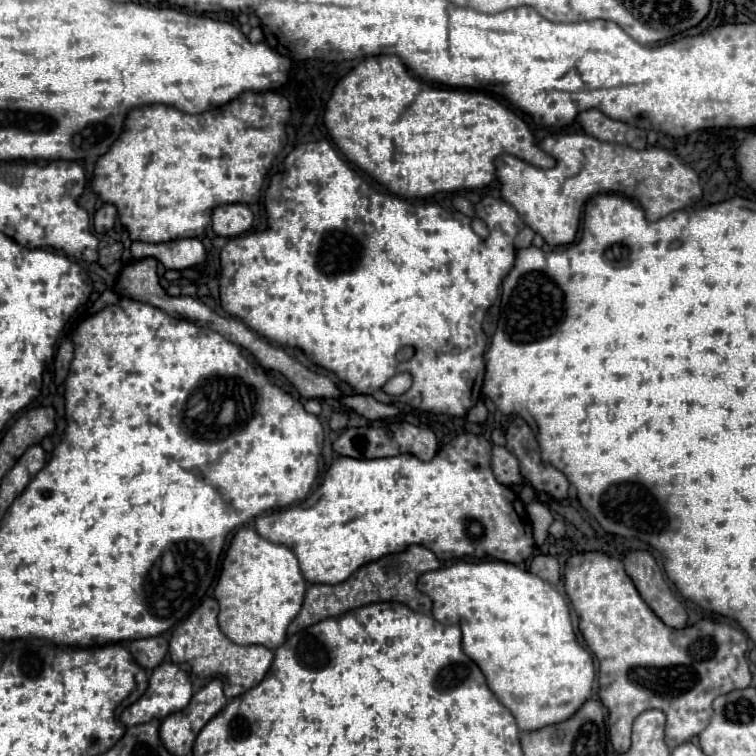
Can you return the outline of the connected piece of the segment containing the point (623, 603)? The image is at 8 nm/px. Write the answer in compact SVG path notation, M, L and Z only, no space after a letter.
M601 551L577 553L577 555L569 557L569 561L565 565L565 591L567 591L569 599L571 599L571 605L573 605L575 613L579 615L579 631L581 631L587 647L593 651L593 655L599 661L599 699L609 709L609 735L611 735L611 743L613 743L617 753L625 753L629 749L629 745L631 745L631 725L633 725L635 717L641 715L643 711L647 711L647 709L661 709L665 713L665 717L667 717L667 723L665 723L665 743L667 743L669 749L675 749L677 745L697 737L705 729L705 725L709 725L709 717L713 713L711 703L713 703L715 697L725 695L725 693L729 693L733 689L745 689L745 687L751 685L751 671L749 671L749 663L747 663L747 635L743 631L739 631L739 629L735 629L731 625L725 625L725 623L709 621L709 619L703 619L697 625L691 625L691 627L685 627L685 629L679 629L679 631L667 627L665 623L661 623L661 619L639 597L633 581L629 579L629 575L623 569L623 561L619 561L615 557L609 557L609 555L601 553Z

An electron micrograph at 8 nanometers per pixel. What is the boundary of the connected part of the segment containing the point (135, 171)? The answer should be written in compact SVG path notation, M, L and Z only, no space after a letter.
M245 91L241 93L237 99L233 99L231 103L223 105L223 107L215 107L209 109L205 113L197 113L197 115L189 115L189 113L181 113L175 107L169 105L143 105L143 107L133 107L127 117L125 117L125 127L119 135L119 139L109 147L109 151L105 155L101 155L95 163L95 171L93 171L93 179L91 179L91 191L97 193L105 203L113 203L117 207L119 219L121 223L127 227L131 241L145 241L145 243L165 243L165 241L175 241L175 239L185 239L185 237L197 237L203 233L203 229L209 225L209 217L211 211L221 205L221 203L255 203L259 199L259 191L261 191L261 183L272 167L273 160L277 153L281 151L283 143L285 143L285 125L289 119L289 101L273 91L267 93L251 93Z

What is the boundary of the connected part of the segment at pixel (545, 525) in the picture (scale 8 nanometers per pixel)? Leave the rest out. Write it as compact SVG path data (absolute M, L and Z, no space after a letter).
M533 501L533 503L527 505L527 513L529 513L529 519L533 523L535 543L537 545L543 545L543 541L549 535L549 527L553 523L553 515L551 515L551 511L545 505L541 505L537 501Z

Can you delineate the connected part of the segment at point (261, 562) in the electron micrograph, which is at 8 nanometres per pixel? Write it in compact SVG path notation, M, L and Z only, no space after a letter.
M239 529L223 559L223 569L215 585L215 599L219 601L219 627L237 645L265 645L275 651L285 641L287 625L295 619L303 605L307 581L301 575L297 557L285 545L275 545L263 539L255 529Z

